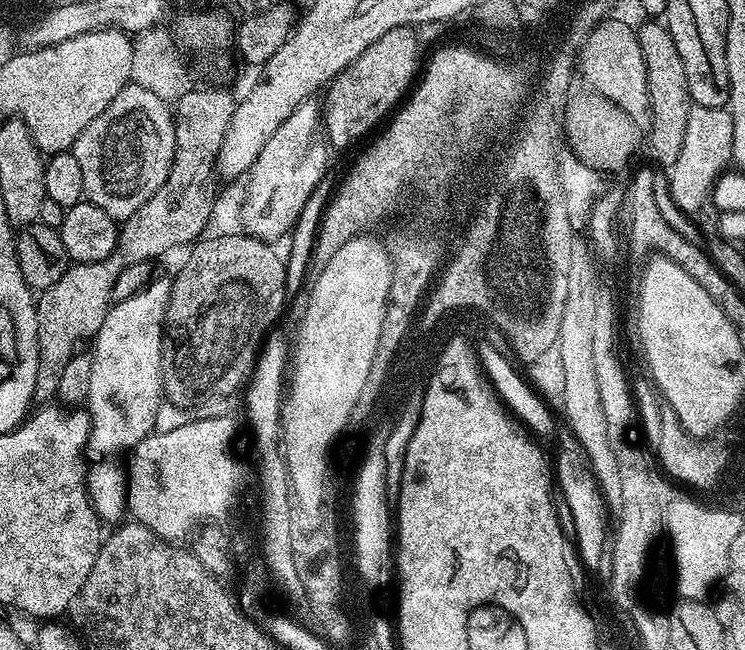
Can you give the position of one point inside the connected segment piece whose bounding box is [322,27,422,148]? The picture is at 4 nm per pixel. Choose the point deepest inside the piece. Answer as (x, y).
(369, 88)

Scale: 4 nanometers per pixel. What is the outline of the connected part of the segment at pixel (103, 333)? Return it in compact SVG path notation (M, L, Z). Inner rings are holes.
M159 276L149 280L146 287L130 298L115 301L105 314L101 328L94 335L96 345L90 348L92 365L86 395L86 411L92 422L92 430L88 434L91 451L105 452L108 456L114 455L115 452L127 453L135 448L138 442L153 435L154 418L162 403L160 355L164 349L163 322L172 293L172 280Z

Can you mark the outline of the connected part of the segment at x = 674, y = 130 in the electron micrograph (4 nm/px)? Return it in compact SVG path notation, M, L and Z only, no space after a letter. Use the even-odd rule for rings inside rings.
M648 23L652 24L639 25L636 34L638 46L642 48L642 62L646 62L646 86L652 111L647 143L652 144L652 152L658 163L671 166L678 158L678 150L682 150L682 138L686 138L686 118L690 118L694 105L686 82L686 66L682 66L682 54L678 54L674 38L663 23Z

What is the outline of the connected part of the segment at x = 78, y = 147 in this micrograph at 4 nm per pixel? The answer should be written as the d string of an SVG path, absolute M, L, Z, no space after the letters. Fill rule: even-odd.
M129 83L70 149L82 170L87 203L106 210L114 221L128 220L166 182L175 145L173 109L158 94Z

